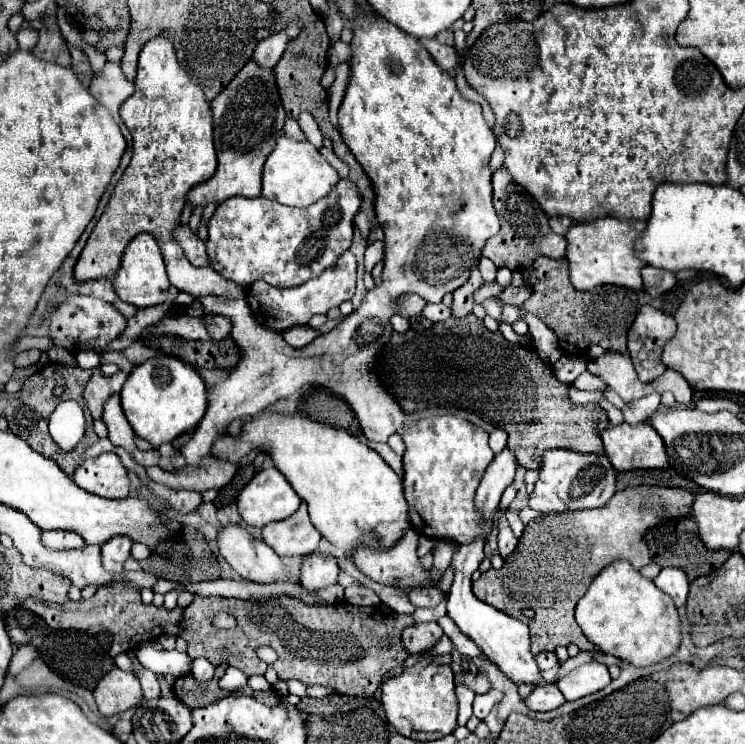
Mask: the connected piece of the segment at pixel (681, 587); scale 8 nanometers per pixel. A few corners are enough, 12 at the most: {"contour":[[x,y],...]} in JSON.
{"contour":[[662,568],[654,584],[666,592],[676,606],[688,598],[684,570]]}

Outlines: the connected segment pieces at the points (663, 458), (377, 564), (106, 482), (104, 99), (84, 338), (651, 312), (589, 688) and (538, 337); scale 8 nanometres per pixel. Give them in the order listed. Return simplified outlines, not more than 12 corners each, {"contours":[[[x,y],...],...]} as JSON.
{"contours":[[[650,424],[602,432],[616,472],[668,468]],[[410,530],[388,552],[356,548],[358,570],[386,586],[434,584]],[[116,454],[84,460],[72,478],[96,496],[126,498],[128,470]],[[120,64],[92,74],[90,94],[116,118],[134,92]],[[70,296],[50,338],[70,352],[106,352],[126,318],[94,296]],[[642,306],[628,330],[628,352],[642,382],[664,374],[664,344],[676,320]],[[584,664],[558,680],[566,700],[578,700],[610,684],[608,668]],[[524,314],[538,358],[552,366],[562,350],[556,334],[536,316]]]}

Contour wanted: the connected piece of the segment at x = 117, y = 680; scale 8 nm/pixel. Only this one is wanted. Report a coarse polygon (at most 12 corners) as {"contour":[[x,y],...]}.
{"contour":[[112,668],[96,686],[100,714],[114,716],[142,700],[134,674]]}

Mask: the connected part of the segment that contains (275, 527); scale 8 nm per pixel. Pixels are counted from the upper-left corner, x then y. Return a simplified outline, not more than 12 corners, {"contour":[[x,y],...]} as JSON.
{"contour":[[304,502],[290,518],[266,524],[264,542],[278,556],[318,550],[322,534]]}

